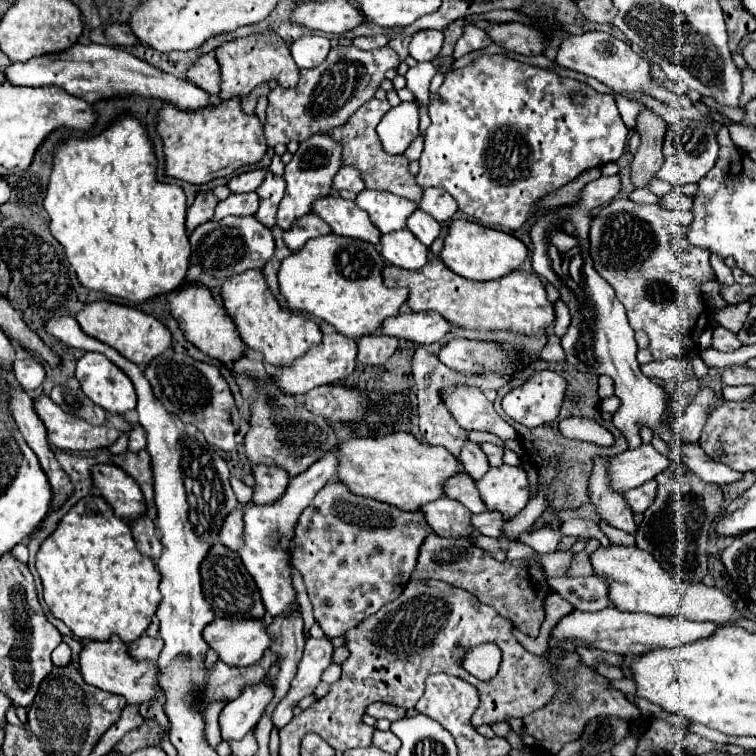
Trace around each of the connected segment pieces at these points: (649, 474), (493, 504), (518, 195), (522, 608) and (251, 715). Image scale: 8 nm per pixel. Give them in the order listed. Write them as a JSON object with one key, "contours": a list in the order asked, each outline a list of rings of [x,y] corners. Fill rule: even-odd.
{"contours":[[[[641,444],[633,450],[629,448],[609,460],[609,486],[615,492],[637,488],[655,478],[659,472],[667,470],[669,464],[669,456],[659,454],[651,444]]],[[[499,466],[491,468],[481,480],[477,480],[477,490],[487,510],[501,512],[505,520],[513,518],[529,502],[527,474],[521,466]]],[[[479,56],[469,68],[447,72],[437,94],[443,102],[429,100],[431,124],[425,132],[417,184],[421,188],[445,188],[457,200],[461,212],[489,226],[519,230],[539,210],[539,202],[547,194],[559,190],[589,168],[617,162],[625,152],[629,130],[621,120],[613,96],[599,94],[585,82],[559,78],[531,64],[505,56]],[[575,92],[585,96],[585,104],[571,100]]],[[[435,532],[425,538],[419,548],[417,566],[413,572],[415,580],[441,580],[457,588],[467,590],[483,604],[491,604],[503,618],[511,620],[513,626],[531,638],[539,635],[539,626],[545,620],[543,602],[549,594],[549,584],[545,580],[543,566],[533,558],[523,558],[519,562],[497,562],[485,550],[473,546],[469,538],[441,538]],[[521,566],[525,576],[521,576]]],[[[265,682],[245,688],[241,696],[231,700],[219,714],[221,738],[227,742],[241,740],[249,730],[255,728],[271,698],[273,690]]]]}

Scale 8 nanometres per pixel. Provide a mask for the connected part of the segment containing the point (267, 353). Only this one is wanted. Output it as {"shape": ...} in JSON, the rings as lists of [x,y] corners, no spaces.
{"shape":[[[243,272],[241,276],[231,276],[221,286],[221,298],[225,310],[237,324],[241,340],[249,348],[261,352],[265,356],[265,362],[273,368],[289,366],[295,358],[303,356],[311,348],[311,344],[321,342],[321,330],[311,318],[291,314],[289,310],[279,306],[277,298],[271,294],[265,282],[263,272]]]}

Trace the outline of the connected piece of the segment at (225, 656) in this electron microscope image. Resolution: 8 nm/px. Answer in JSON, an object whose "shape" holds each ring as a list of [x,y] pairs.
{"shape":[[[215,618],[205,626],[203,636],[209,648],[217,652],[219,660],[229,666],[255,664],[271,644],[261,620]]]}

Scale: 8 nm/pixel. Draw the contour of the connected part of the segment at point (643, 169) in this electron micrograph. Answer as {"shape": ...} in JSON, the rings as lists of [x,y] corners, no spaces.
{"shape":[[[643,110],[637,116],[635,128],[641,132],[641,146],[637,148],[631,164],[631,182],[635,188],[647,188],[649,182],[655,180],[657,168],[661,168],[661,148],[667,124],[653,110]]]}

